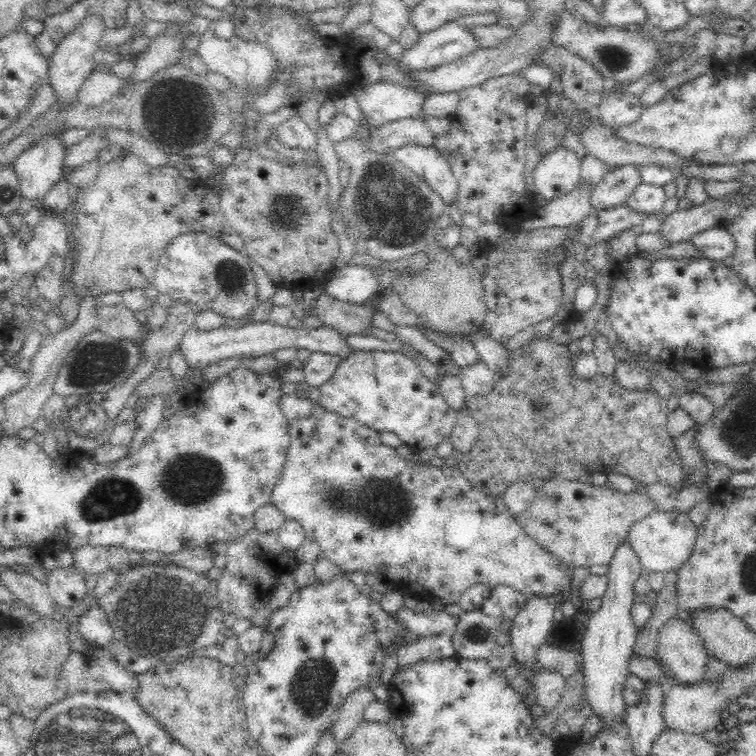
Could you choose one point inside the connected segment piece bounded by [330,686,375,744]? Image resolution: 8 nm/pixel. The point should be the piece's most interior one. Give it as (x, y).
(351, 712)

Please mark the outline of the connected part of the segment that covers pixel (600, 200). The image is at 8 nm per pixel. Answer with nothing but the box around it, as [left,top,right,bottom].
[591,165,641,210]

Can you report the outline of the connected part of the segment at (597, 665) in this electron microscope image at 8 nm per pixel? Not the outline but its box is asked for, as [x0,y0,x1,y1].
[581,537,643,727]

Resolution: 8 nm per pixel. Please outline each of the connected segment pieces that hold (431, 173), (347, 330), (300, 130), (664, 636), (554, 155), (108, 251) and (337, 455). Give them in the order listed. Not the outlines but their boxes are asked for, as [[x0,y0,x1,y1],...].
[[386,143,458,204],[309,292,376,336],[275,116,318,151],[656,618,706,685],[533,146,582,201],[69,149,244,300],[270,395,573,605]]

